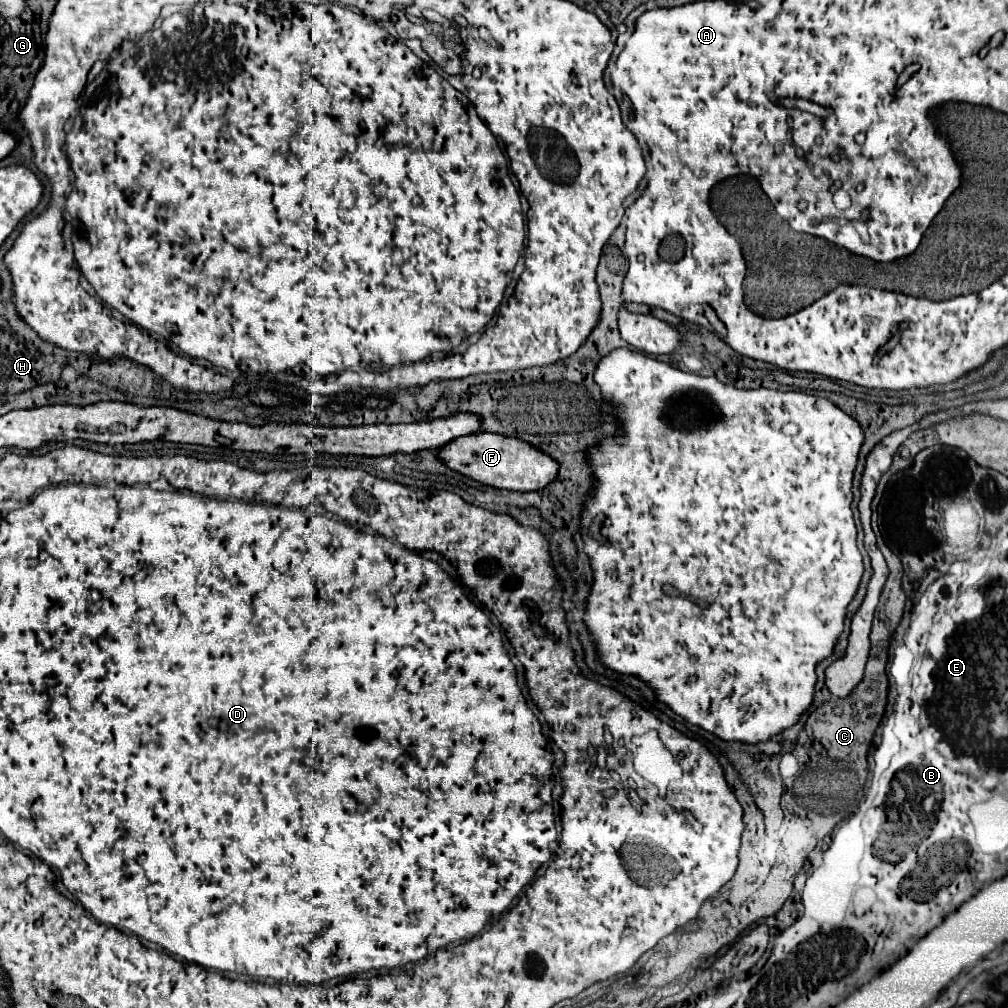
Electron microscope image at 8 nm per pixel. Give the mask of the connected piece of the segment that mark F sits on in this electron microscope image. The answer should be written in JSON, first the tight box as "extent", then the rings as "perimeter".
{"extent":[437,434,555,492],"perimeter":[[[467,434],[461,438],[451,440],[451,444],[445,444],[437,452],[439,460],[463,474],[469,476],[471,480],[493,486],[497,490],[513,490],[513,492],[531,492],[531,490],[541,490],[555,478],[555,460],[547,458],[541,450],[533,448],[531,444],[519,440],[519,438],[505,438],[505,436],[495,436],[495,434]]]}

